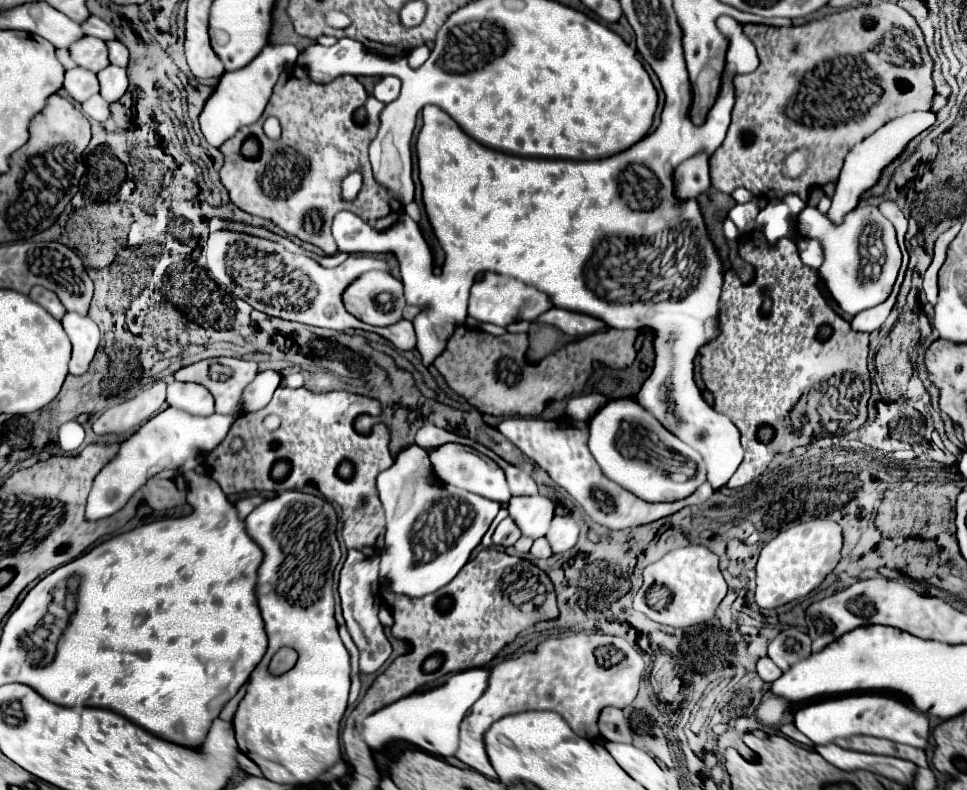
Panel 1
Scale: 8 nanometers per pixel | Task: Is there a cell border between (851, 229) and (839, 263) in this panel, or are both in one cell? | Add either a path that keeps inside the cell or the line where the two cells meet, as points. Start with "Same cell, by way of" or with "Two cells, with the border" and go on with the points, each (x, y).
Same cell, by way of (842, 246)

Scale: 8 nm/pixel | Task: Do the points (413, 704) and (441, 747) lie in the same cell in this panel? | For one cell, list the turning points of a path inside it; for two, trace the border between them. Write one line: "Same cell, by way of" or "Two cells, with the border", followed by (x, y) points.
Same cell, by way of (435, 725)

